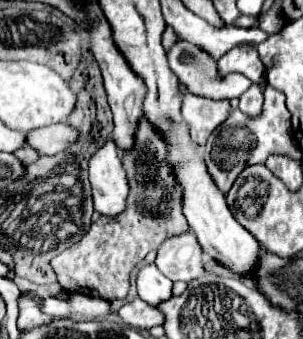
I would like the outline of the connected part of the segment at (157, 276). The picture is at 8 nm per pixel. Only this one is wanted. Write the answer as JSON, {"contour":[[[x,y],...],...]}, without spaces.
{"contour":[[[145,264],[137,274],[137,292],[139,298],[147,300],[149,304],[159,304],[171,296],[173,282],[157,270],[157,264]]]}

